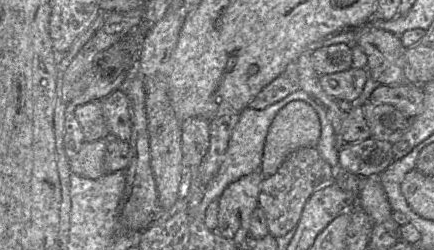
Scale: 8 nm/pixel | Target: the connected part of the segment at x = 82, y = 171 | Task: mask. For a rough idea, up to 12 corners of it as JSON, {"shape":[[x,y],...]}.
{"shape":[[106,140],[84,141],[70,172],[89,179],[105,174]]}

